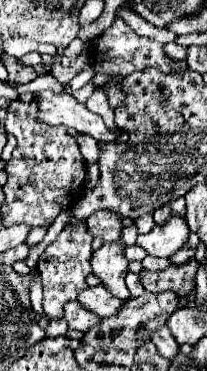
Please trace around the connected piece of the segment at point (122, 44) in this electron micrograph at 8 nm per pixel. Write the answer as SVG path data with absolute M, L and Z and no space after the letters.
M120 17L114 19L114 23L96 39L96 47L92 49L92 55L90 55L90 61L92 61L92 67L96 69L96 73L106 73L110 75L110 79L100 85L98 89L104 91L104 95L108 97L110 101L110 107L116 109L120 107L124 101L126 101L126 91L122 89L122 81L124 77L128 77L130 73L134 71L140 71L140 69L158 69L162 73L184 73L188 69L188 63L182 59L182 61L174 61L170 59L166 53L164 53L164 45L158 43L158 41L152 41L148 37L140 37L132 31L130 25L126 25Z

